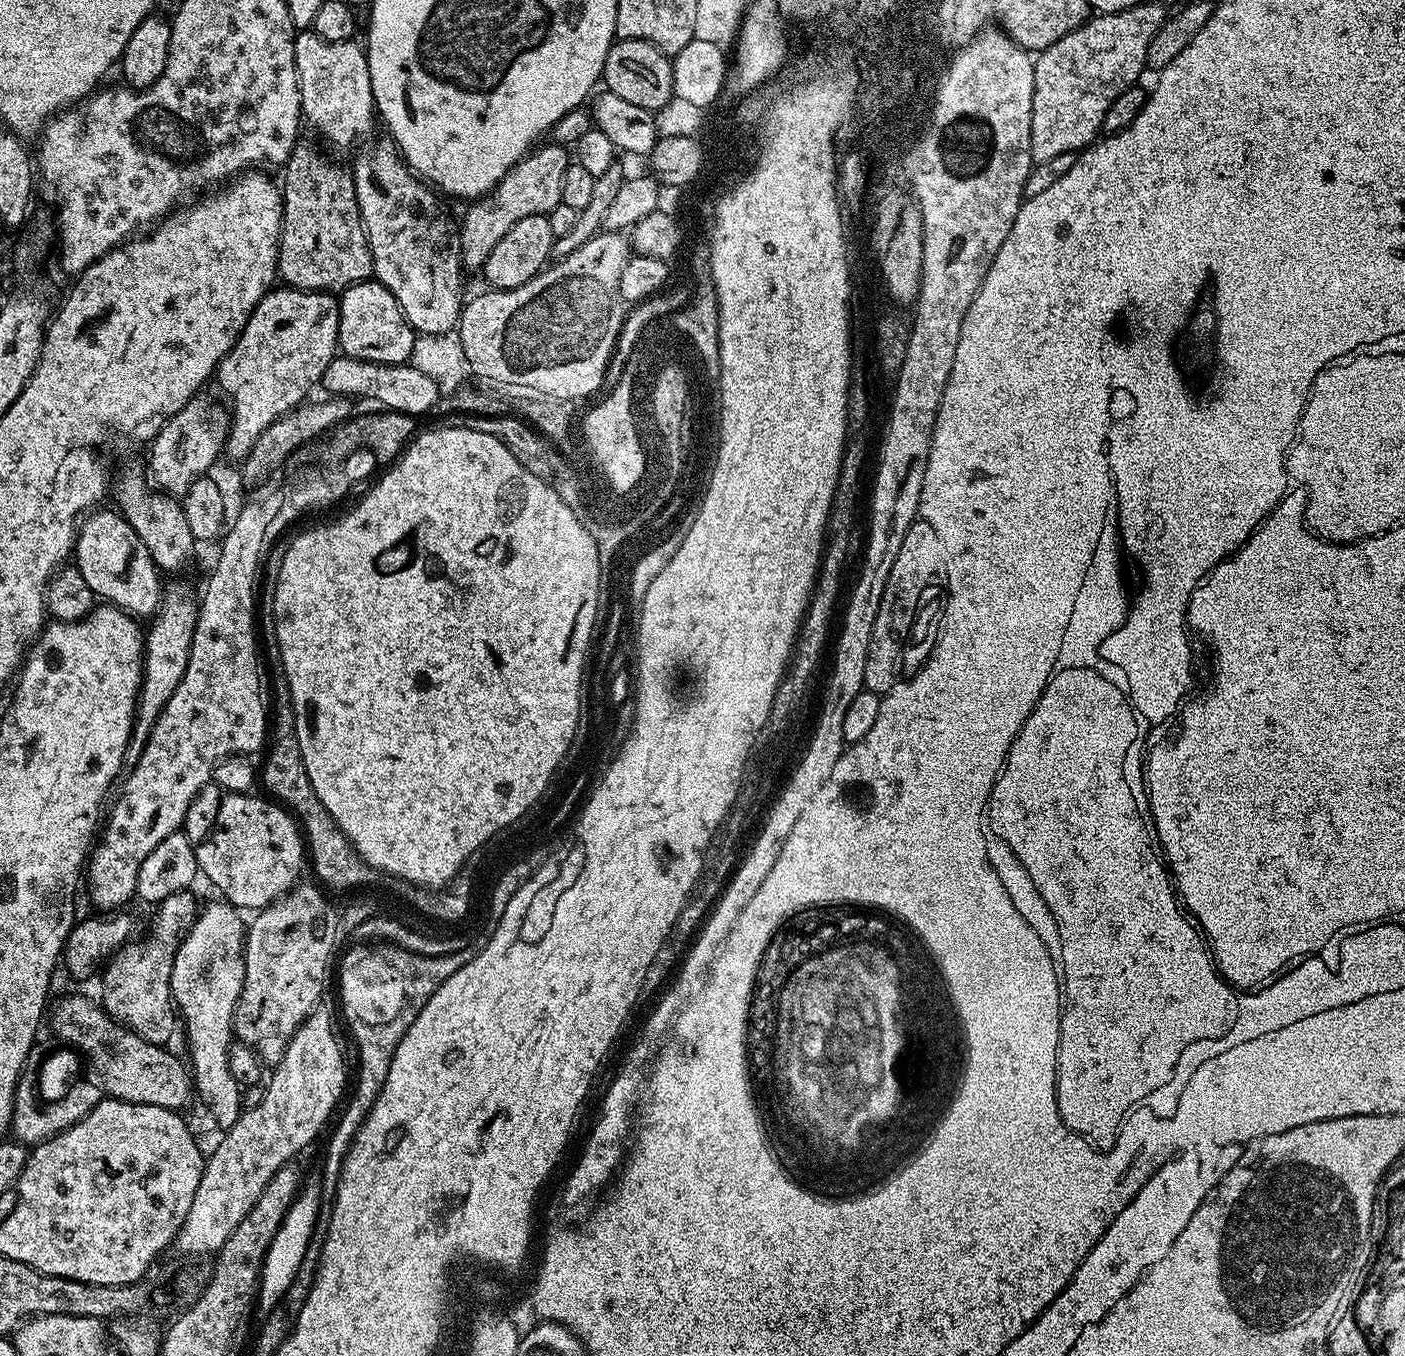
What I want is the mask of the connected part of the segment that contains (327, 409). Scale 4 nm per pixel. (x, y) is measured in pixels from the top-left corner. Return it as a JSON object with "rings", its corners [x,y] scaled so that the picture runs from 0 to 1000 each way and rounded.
{"rings":[[[238,292],[230,294],[226,296],[226,298],[217,296],[213,301],[208,302],[204,307],[194,311],[184,323],[184,326],[181,326],[179,334],[172,340],[174,354],[177,356],[177,358],[182,358],[186,355],[190,355],[191,353],[191,347],[193,345],[198,344],[213,327],[216,327],[219,324],[222,324],[224,322],[229,321],[231,318],[233,319],[251,306],[251,296],[248,293]]]}

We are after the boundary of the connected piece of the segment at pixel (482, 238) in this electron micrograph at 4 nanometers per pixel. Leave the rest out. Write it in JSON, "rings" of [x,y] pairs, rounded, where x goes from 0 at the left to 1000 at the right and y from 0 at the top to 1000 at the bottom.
{"rings":[[[388,105],[388,109],[382,108],[369,118],[366,123],[355,133],[349,142],[335,148],[330,156],[330,163],[327,165],[327,191],[330,197],[344,198],[346,190],[349,190],[349,184],[354,181],[354,178],[366,164],[372,164],[372,161],[378,159],[389,159],[394,152],[399,150],[400,131],[403,129],[406,120],[406,112],[402,107]]]}

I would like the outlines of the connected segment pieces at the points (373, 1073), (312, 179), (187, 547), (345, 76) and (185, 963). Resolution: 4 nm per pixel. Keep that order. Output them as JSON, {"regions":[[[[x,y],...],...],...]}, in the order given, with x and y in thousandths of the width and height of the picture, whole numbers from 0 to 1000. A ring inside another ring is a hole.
{"regions":[[[[253,695],[251,698],[242,708],[242,743],[251,760],[253,776],[256,778],[256,794],[252,796],[252,799],[256,802],[256,814],[253,814],[253,820],[256,820],[256,817],[262,814],[262,808],[265,808],[265,802],[268,802],[268,799],[273,799],[283,768],[286,768],[289,760],[293,756],[300,742],[303,742],[306,733],[309,733],[309,730],[312,730],[312,727],[315,727],[315,724],[317,724],[317,721],[320,721],[323,715],[330,712],[332,705],[330,701],[316,705],[299,705],[277,695]]],[[[211,105],[201,122],[202,163],[198,204],[206,212],[241,217],[265,204],[265,185],[256,160],[251,128],[233,118],[222,106]]],[[[102,344],[87,346],[85,352],[83,354],[82,352],[81,354],[81,366],[82,363],[82,374],[97,392],[98,397],[101,397],[104,406],[107,406],[108,413],[115,423],[132,421],[140,410],[141,399],[135,394],[130,371],[125,366],[109,361]]],[[[221,22],[211,23],[211,30],[209,31],[209,49],[211,49],[211,57],[212,58],[212,69],[214,70],[214,84],[214,86],[231,103],[233,106],[237,106],[239,109],[248,109],[253,105],[256,100],[259,100],[265,94],[265,86],[268,85],[268,76],[266,75],[266,69],[263,63],[263,49],[262,48],[262,40],[258,32],[253,32],[253,29],[244,29],[243,31],[235,31],[232,28],[227,27],[226,24]]],[[[156,665],[157,667],[148,667],[142,670],[140,679],[137,681],[137,684],[134,685],[134,688],[131,690],[131,692],[128,694],[125,706],[124,706],[124,715],[122,716],[122,737],[125,743],[127,744],[127,751],[130,753],[130,761],[134,763],[134,779],[137,781],[137,786],[135,783],[135,794],[138,797],[138,802],[142,805],[142,811],[148,816],[148,820],[151,822],[151,826],[154,829],[159,829],[160,833],[164,833],[167,830],[167,827],[169,827],[172,815],[171,815],[171,805],[172,800],[171,797],[167,795],[167,792],[164,792],[162,786],[162,775],[164,771],[167,769],[167,762],[165,760],[165,749],[168,746],[168,740],[171,735],[171,731],[174,726],[174,694],[175,692],[175,681],[174,679],[171,679],[172,673],[168,670],[165,669],[162,665]]]]}

